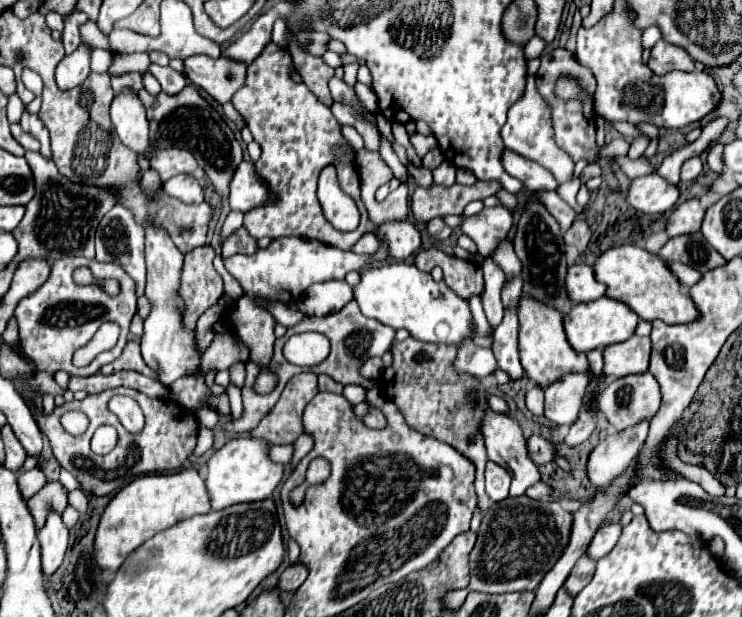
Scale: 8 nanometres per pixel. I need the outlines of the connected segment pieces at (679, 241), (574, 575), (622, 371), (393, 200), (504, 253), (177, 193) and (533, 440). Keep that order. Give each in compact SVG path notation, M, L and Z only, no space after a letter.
M701 234L671 238L661 248L661 256L665 262L683 262L701 274L725 264L721 254L701 240Z
M583 554L583 556L577 560L575 568L571 570L569 578L565 580L565 588L569 590L571 596L577 596L577 594L591 582L593 572L595 572L595 564L597 564L597 562L595 562L593 558L589 558L587 554Z
M633 334L629 340L621 344L611 344L603 350L605 368L603 376L607 382L629 374L641 374L649 368L649 354L651 354L651 338L641 338Z
M399 186L391 196L387 196L383 202L371 202L365 204L369 210L371 221L375 224L383 224L385 220L405 220L409 214L409 188Z
M503 240L499 244L499 248L491 254L495 258L495 262L503 268L507 280L511 280L513 276L521 274L521 260L517 258L517 254L513 252L513 246L509 244L509 240Z
M177 174L163 184L163 190L181 202L205 202L205 194L191 174Z
M531 436L527 440L527 448L529 448L529 454L531 454L531 460L535 464L547 464L547 462L553 462L555 460L555 448L551 446L549 440L541 438L541 436Z

